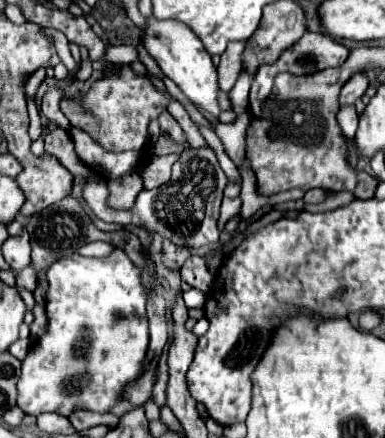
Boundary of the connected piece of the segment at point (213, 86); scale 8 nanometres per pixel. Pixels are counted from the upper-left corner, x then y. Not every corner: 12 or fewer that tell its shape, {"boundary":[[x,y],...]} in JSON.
{"boundary":[[147,17],[143,45],[189,101],[219,117],[217,69],[179,21]]}

